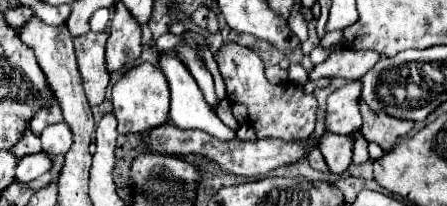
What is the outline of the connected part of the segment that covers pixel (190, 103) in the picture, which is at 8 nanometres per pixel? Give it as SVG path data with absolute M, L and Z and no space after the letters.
M158 52L158 66L164 72L168 86L170 86L170 120L178 128L198 128L198 130L212 134L218 140L232 140L236 136L236 132L230 130L228 126L224 126L224 122L216 116L216 112L206 104L192 74L184 68L184 64L176 56L166 56L166 52Z

